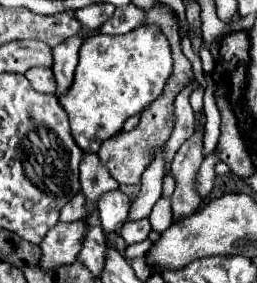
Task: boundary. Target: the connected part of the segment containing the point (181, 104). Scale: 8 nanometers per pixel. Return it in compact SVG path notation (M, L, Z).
M186 86L174 100L174 116L176 116L176 124L174 124L174 132L170 136L170 140L166 142L166 174L171 171L171 163L175 156L178 146L181 146L192 134L194 134L194 112L190 108L188 96L192 94L192 90L196 90L196 86Z

